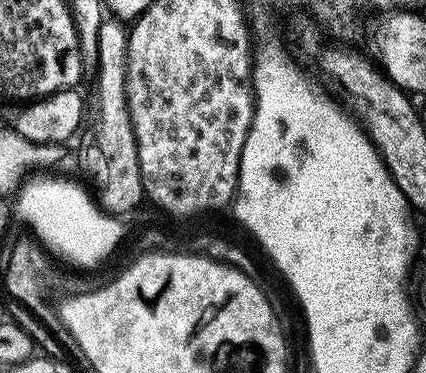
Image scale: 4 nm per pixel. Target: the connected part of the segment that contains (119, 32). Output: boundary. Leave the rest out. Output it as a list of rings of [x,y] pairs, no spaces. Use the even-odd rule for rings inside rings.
[[[104,19],[101,23],[101,35],[97,35],[99,78],[95,81],[95,105],[99,108],[99,122],[95,125],[95,150],[91,153],[87,169],[91,172],[90,188],[98,200],[99,208],[112,215],[131,213],[145,201],[142,165],[137,159],[137,139],[126,102],[128,36],[128,26],[119,19]]]

